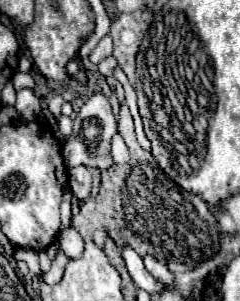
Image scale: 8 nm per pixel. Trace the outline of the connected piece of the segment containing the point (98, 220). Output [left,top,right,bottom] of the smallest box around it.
[71,104,219,272]

